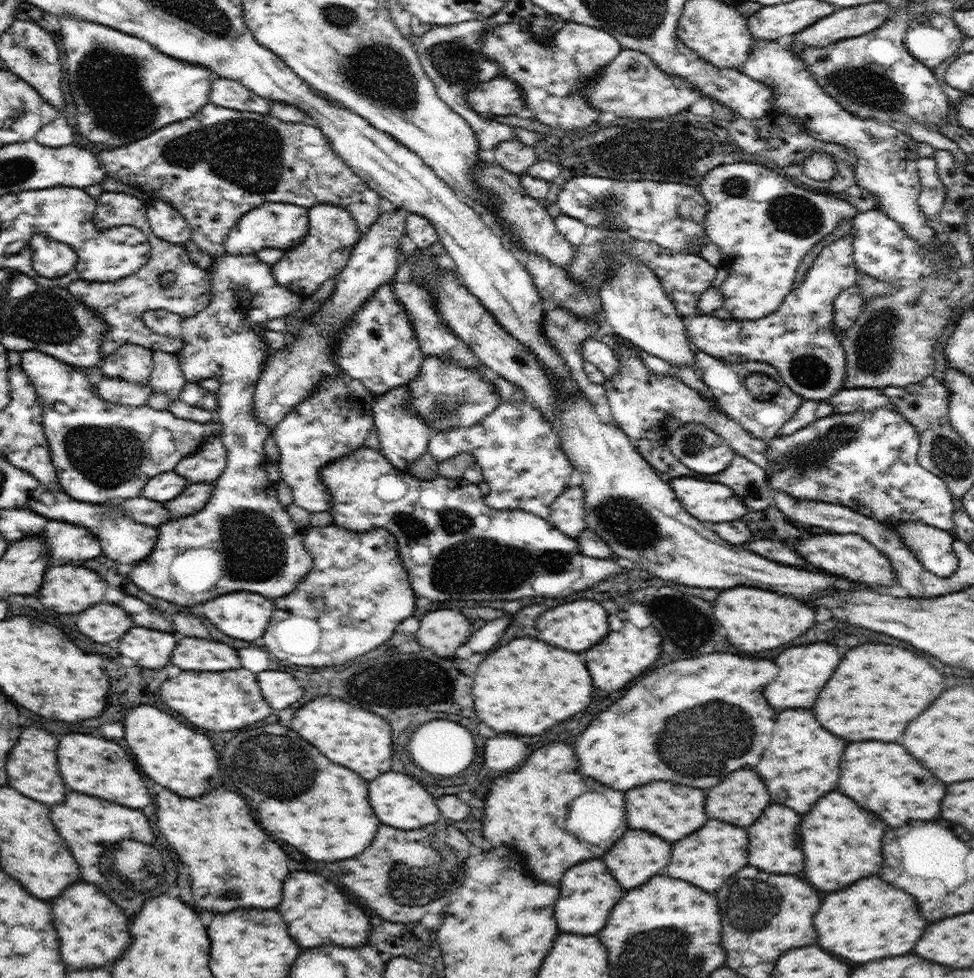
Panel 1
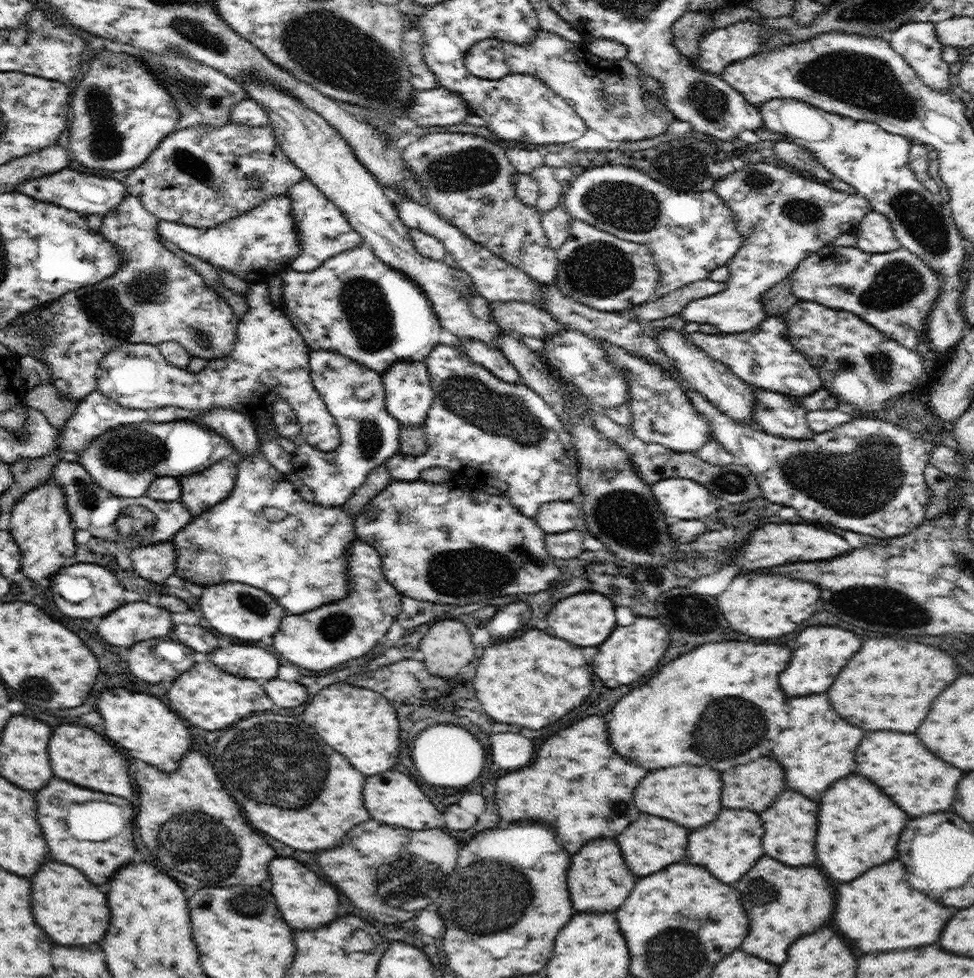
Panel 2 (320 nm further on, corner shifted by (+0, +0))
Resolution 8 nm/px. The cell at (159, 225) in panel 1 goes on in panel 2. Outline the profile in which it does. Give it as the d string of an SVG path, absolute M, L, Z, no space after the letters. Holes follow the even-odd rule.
M274 196L264 200L252 211L228 219L212 228L194 228L187 224L159 221L159 234L179 249L197 256L215 268L234 272L249 283L267 283L284 270L291 268L291 262L300 252L300 237L292 216L288 196Z

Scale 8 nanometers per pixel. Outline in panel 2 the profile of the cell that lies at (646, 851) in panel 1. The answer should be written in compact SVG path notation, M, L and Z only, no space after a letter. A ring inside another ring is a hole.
M640 816L636 822L632 822L616 840L622 848L626 866L632 870L636 876L648 876L652 872L658 872L666 868L672 862L678 862L680 858L686 856L686 844L688 844L688 830L680 824L674 824L672 820L664 820L658 816Z

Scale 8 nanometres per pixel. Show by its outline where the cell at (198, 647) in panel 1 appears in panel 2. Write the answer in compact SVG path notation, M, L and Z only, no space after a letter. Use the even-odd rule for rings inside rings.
M230 646L230 648L218 648L210 652L212 662L218 668L224 668L230 674L238 674L244 678L260 680L260 678L276 678L280 662L274 654L260 646Z

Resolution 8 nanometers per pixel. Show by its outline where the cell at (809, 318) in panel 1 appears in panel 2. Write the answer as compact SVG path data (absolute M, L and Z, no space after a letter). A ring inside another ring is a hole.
M766 317L746 332L704 334L698 331L685 333L685 337L752 387L801 398L820 389L821 380L817 368L788 340L785 317Z

